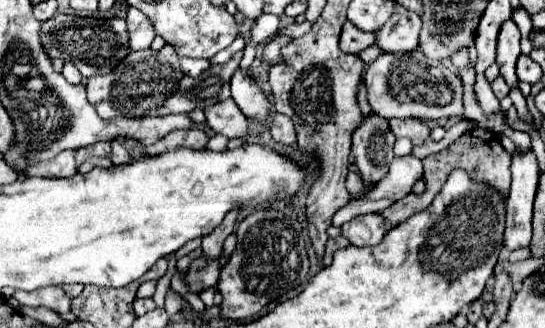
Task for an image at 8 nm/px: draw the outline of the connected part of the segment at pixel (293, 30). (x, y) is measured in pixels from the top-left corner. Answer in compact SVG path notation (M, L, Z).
M305 20L301 24L294 23L281 30L278 30L274 35L274 39L277 36L281 36L281 35L289 36L292 39L297 39L308 33L311 30L311 28L312 28L312 24L307 20Z

